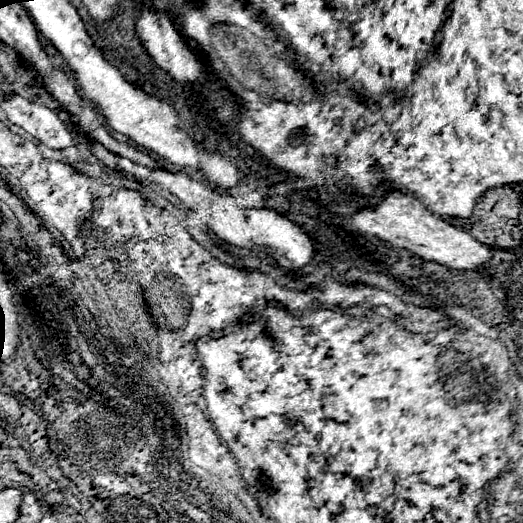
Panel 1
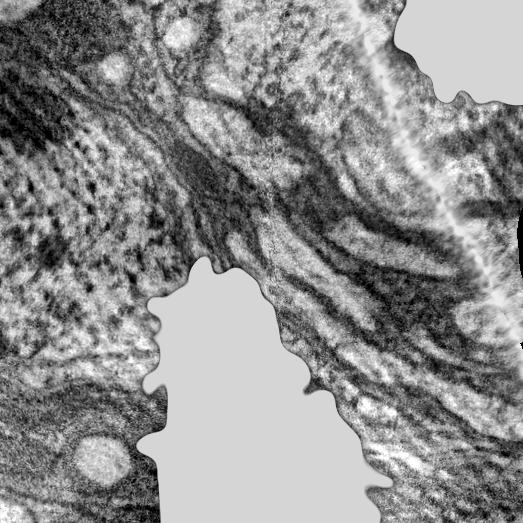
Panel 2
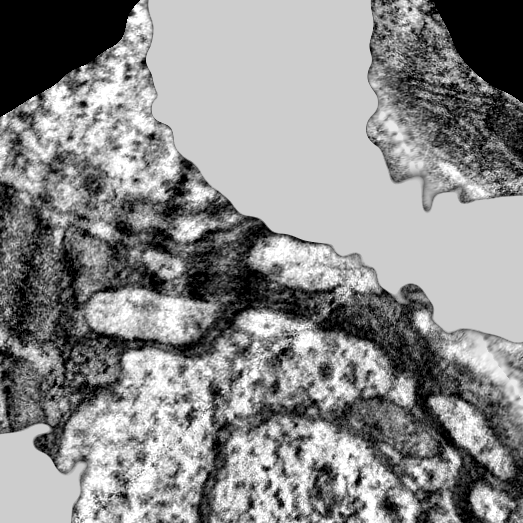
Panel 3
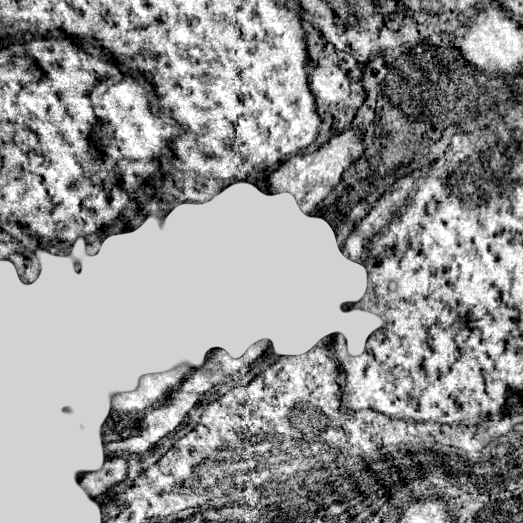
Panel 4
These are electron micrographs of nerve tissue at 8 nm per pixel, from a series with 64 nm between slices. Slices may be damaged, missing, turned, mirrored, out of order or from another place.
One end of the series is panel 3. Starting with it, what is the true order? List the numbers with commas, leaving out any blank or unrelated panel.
3, 1, 4, 2

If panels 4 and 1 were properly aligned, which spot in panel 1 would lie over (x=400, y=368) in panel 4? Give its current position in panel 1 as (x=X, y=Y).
(x=250, y=372)

